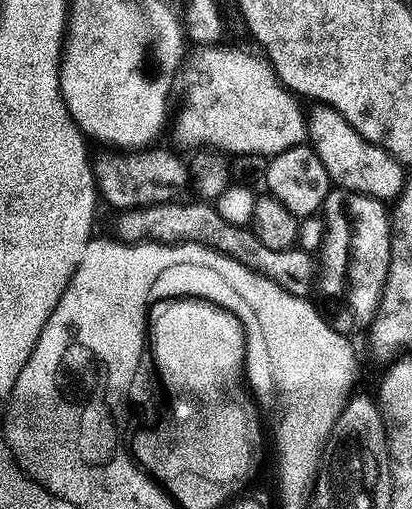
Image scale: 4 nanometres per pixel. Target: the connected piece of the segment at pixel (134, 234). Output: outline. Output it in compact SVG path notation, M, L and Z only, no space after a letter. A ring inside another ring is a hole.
M170 200L151 206L140 206L131 210L120 211L116 217L114 237L123 242L157 242L162 246L197 243L211 247L220 254L239 260L247 268L257 274L267 276L267 280L275 280L279 288L291 292L300 298L309 298L315 290L315 258L306 250L276 250L267 248L253 234L252 229L228 224L219 216L214 205L201 200L193 202L177 202Z

